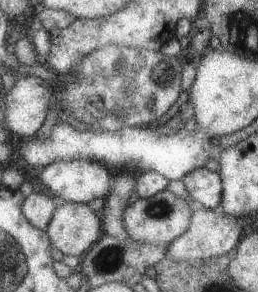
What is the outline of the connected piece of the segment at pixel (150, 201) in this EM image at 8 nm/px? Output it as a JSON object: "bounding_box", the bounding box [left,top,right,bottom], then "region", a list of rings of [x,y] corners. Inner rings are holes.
{"bounding_box":[122,188,192,245],"region":[[[165,188],[146,199],[133,197],[123,209],[122,223],[129,239],[150,245],[169,245],[187,230],[192,212],[185,200]]]}

